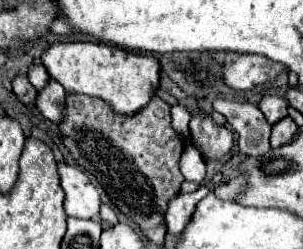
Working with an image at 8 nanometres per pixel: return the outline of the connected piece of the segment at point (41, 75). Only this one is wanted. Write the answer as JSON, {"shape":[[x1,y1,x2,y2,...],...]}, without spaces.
{"shape":[[33,64,33,66,29,68,29,82,31,82,37,90,41,90,41,88,49,82,49,74,47,74,47,70,45,70,43,64]]}

